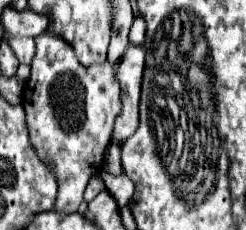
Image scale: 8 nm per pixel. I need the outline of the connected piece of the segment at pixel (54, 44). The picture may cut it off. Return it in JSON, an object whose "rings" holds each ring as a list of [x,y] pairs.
{"rings":[[[45,30],[35,38],[35,56],[31,62],[31,76],[23,90],[23,108],[31,144],[41,162],[55,164],[55,168],[51,168],[59,184],[55,210],[77,212],[89,178],[103,168],[113,124],[121,112],[121,88],[115,68],[111,64],[83,66],[71,44]]]}

